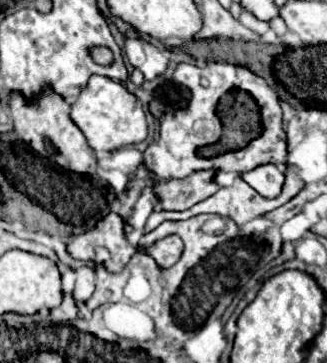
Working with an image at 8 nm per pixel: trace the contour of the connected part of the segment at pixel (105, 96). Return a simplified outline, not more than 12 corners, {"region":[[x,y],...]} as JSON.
{"region":[[91,77],[71,119],[95,151],[147,137],[141,101]]}

